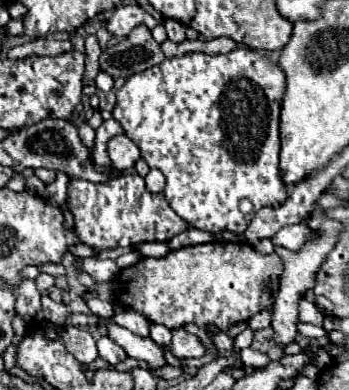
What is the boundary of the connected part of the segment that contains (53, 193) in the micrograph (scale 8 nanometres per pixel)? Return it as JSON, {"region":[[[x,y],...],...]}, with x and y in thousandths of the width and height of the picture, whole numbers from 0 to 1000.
{"region":[[[169,444],[169,449],[163,449],[163,464],[158,464],[152,474],[135,474],[135,479],[129,479],[123,505],[129,505],[140,521],[175,531],[175,526],[186,521],[186,510],[192,510],[192,469],[198,469],[192,449]]]}

